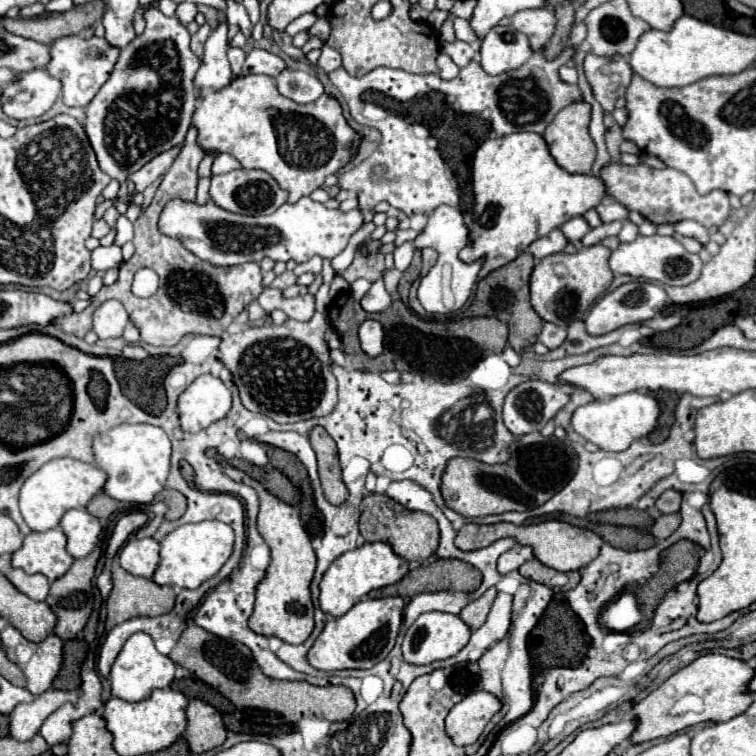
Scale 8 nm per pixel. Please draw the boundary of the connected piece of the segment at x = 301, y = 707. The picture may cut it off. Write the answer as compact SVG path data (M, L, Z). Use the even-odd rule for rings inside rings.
M193 619L187 621L187 629L183 631L181 639L177 641L175 649L171 651L171 659L185 669L191 671L195 679L205 681L207 685L215 687L223 693L237 709L261 709L271 711L283 717L283 723L295 723L303 717L321 717L327 721L343 721L353 715L355 711L355 697L353 691L343 685L327 685L317 687L305 681L279 681L267 677L259 665L253 661L253 655L247 645L225 641L209 631L203 631Z

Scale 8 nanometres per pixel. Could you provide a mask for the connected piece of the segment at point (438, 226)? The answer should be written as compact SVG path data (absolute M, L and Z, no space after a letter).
M449 205L437 207L429 215L429 221L427 221L427 227L423 229L423 233L415 239L415 245L421 247L421 249L431 247L439 253L437 263L421 279L419 289L417 289L417 297L423 305L423 309L427 313L453 313L453 311L459 311L467 303L467 299L471 295L471 289L477 281L477 275L479 275L479 271L485 263L485 257L479 257L473 263L465 263L465 261L459 259L459 251L465 249L465 247L471 247L469 227L465 225L461 211L455 209L455 207L449 207Z

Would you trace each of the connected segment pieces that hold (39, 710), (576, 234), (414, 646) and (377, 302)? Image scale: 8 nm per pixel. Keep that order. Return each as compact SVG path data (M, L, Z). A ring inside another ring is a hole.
M51 683L51 687L45 693L41 693L35 701L21 703L19 707L15 707L9 723L11 737L15 737L17 741L31 741L33 735L37 735L43 721L53 711L57 711L65 703L77 703L77 701L77 692L55 689Z
M573 217L573 219L569 219L569 221L561 227L561 231L563 231L563 235L565 235L571 243L575 243L575 241L579 241L585 233L589 233L591 227L589 227L589 223L585 221L585 217Z
M431 611L423 613L405 633L403 639L403 657L407 663L413 665L427 665L439 659L449 659L457 655L471 639L471 627L453 613L443 613L443 611Z
M377 279L377 281L371 285L369 293L361 299L361 307L363 307L365 311L369 311L369 313L379 313L379 311L387 309L389 305L391 305L391 295L389 295L387 289L383 287L383 281Z

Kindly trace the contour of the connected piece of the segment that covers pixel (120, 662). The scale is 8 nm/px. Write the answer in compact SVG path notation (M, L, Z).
M135 633L123 645L111 667L111 693L125 701L143 701L153 689L167 689L175 679L175 663L155 649L155 641L147 633Z

